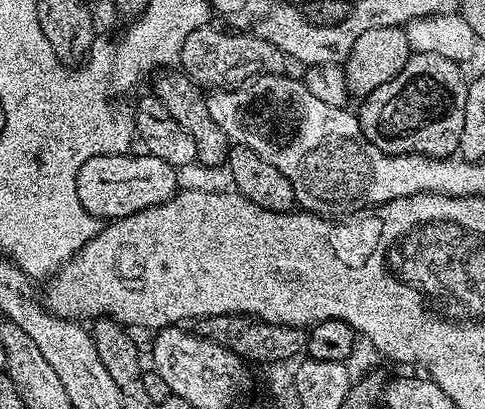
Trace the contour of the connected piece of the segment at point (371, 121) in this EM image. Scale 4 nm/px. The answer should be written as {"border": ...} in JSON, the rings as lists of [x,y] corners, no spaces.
{"border":[[[412,52],[405,66],[385,86],[377,86],[367,96],[362,97],[360,108],[357,108],[359,125],[381,150],[390,156],[428,156],[434,160],[446,160],[459,152],[461,130],[465,130],[465,98],[467,97],[468,77],[463,77],[464,70],[458,63],[439,54]]]}

